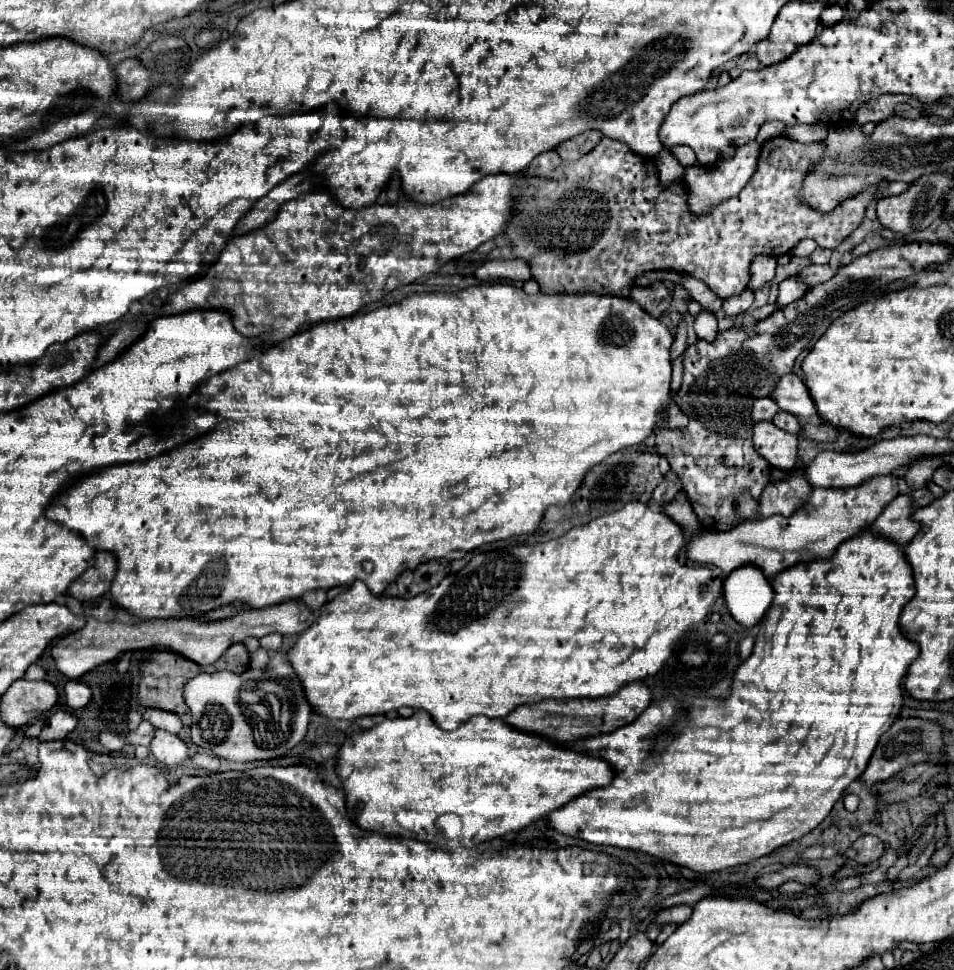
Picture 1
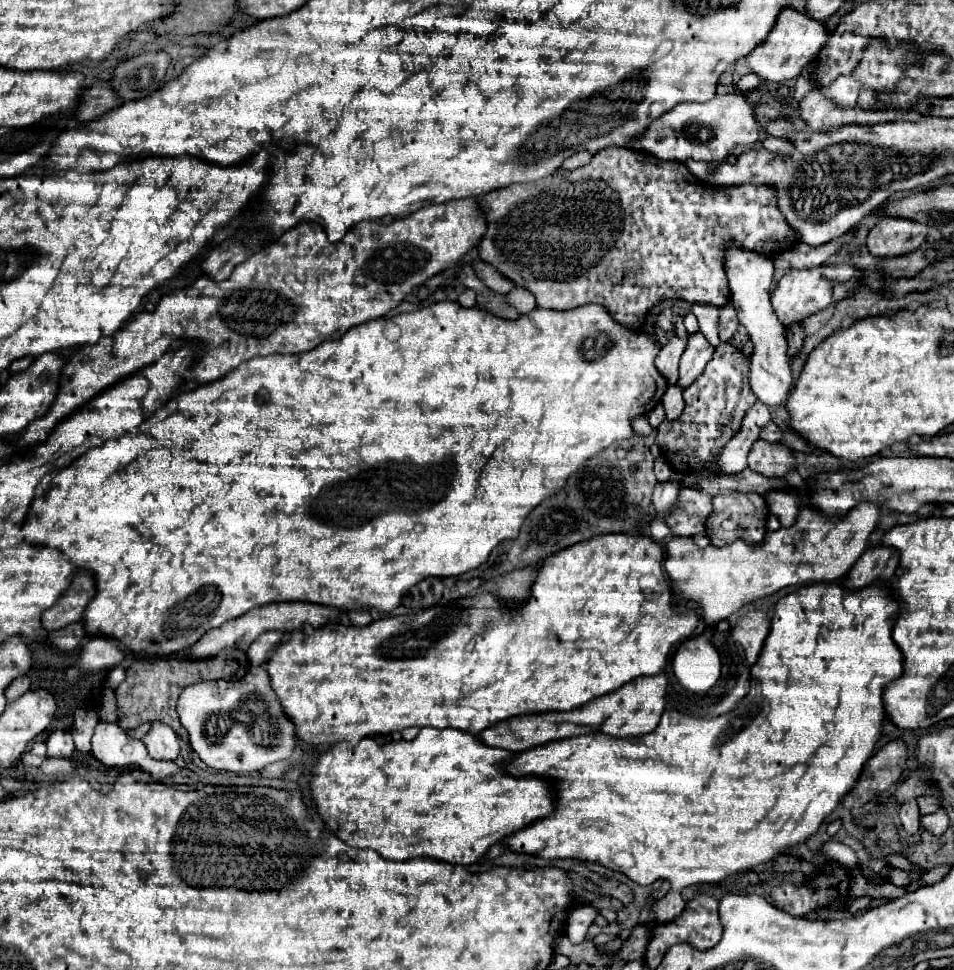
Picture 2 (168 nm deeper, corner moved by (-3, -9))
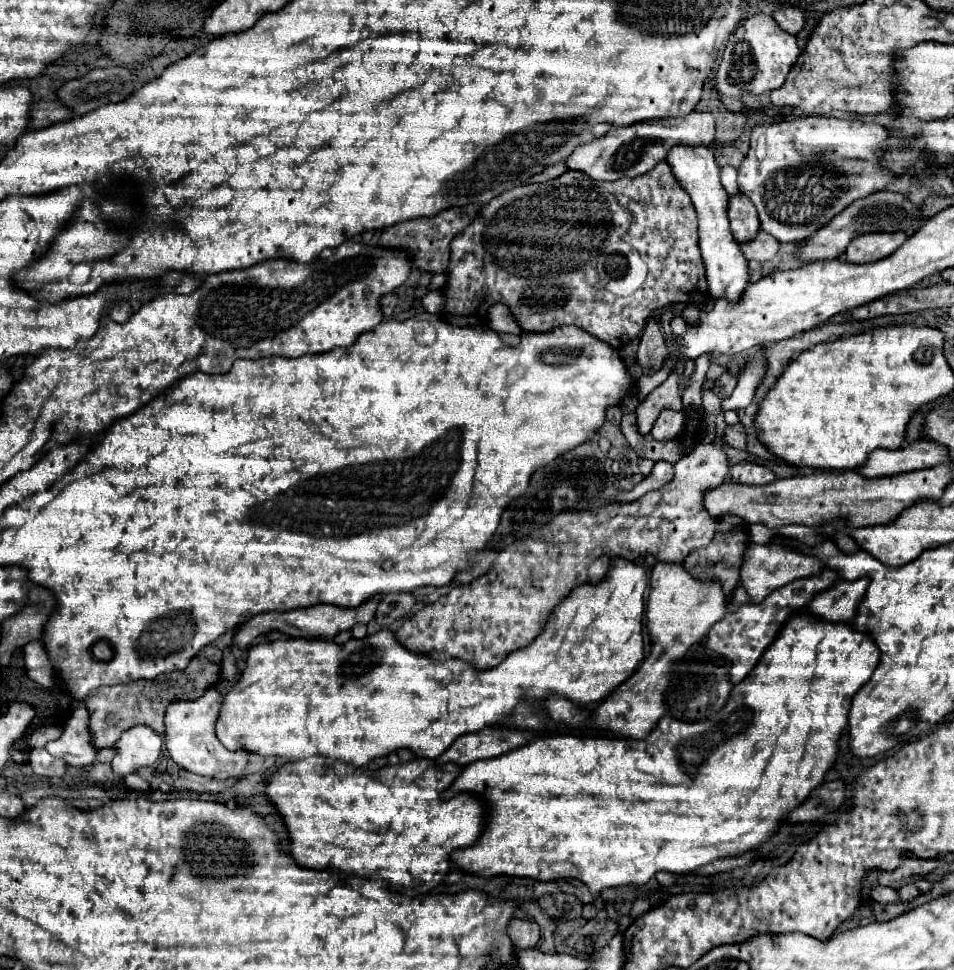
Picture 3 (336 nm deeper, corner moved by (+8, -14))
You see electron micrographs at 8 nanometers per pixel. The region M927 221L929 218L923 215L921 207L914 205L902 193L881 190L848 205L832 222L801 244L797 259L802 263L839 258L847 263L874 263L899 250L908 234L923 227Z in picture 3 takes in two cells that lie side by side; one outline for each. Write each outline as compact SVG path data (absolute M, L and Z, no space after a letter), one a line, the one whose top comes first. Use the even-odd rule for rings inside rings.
M881 190L848 205L845 211L842 211L836 215L836 218L832 219L832 222L820 228L810 240L801 244L797 259L801 260L802 263L807 263L843 258L848 244L859 235L881 232L894 233L895 231L904 231L910 234L923 227L927 221L929 221L929 218L923 215L921 207L914 205L902 193Z
M907 232L868 233L854 238L846 248L843 259L847 263L866 264L888 258L908 239Z

